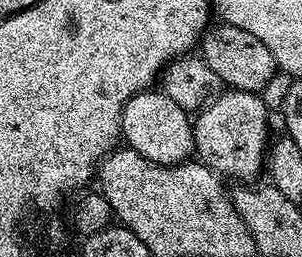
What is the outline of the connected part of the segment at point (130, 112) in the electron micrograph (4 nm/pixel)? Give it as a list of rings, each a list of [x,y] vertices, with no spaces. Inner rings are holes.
[[[149,88],[141,90],[126,104],[120,121],[120,133],[127,149],[138,152],[159,166],[176,166],[193,157],[196,145],[192,124],[189,111],[178,108],[178,104],[174,104],[174,100],[170,100],[170,96],[159,89]]]

